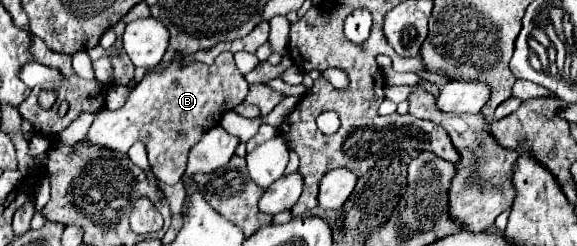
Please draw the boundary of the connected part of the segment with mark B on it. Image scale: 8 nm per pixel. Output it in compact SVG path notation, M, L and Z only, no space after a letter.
M222 52L212 66L200 62L182 66L182 60L176 58L166 70L146 74L120 110L98 112L84 140L122 154L126 154L128 148L140 140L146 144L154 176L166 184L178 184L186 170L186 156L200 140L202 132L214 128L224 110L228 112L242 104L246 94L248 82L236 68L232 52Z

